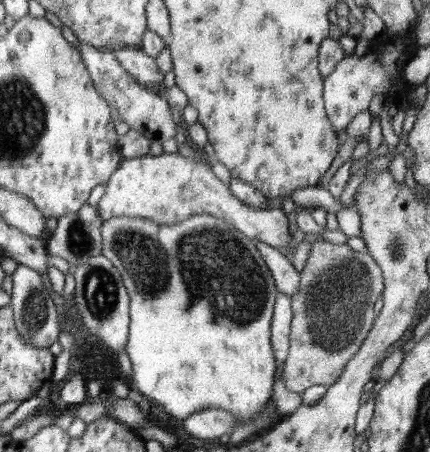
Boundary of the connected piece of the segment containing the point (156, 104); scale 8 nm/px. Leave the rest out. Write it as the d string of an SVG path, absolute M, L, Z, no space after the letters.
M79 42L79 54L81 54L81 60L93 80L93 86L95 90L107 100L109 106L117 108L117 114L123 118L123 122L137 130L139 134L147 136L151 142L159 140L159 142L165 142L165 140L171 140L175 136L175 130L177 130L177 124L173 122L171 118L171 106L167 106L167 100L157 96L155 92L149 92L145 88L141 88L135 80L135 76L131 76L129 72L125 72L121 68L121 64L117 62L117 58L109 52L109 50L101 50L101 48L95 48L95 46L89 46L85 42Z

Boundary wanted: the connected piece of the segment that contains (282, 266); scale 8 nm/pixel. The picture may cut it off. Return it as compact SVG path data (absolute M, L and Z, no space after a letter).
M257 242L257 252L261 256L261 260L267 264L267 268L271 270L271 276L275 280L275 286L279 290L279 294L285 294L285 296L293 296L297 294L299 290L299 272L291 266L291 262L279 254L275 248L263 244L263 242Z

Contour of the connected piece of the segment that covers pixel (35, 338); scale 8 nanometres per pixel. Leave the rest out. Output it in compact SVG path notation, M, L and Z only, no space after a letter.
M17 266L17 270L11 274L13 280L13 290L11 290L11 312L13 312L13 326L19 332L21 340L41 348L49 348L53 342L57 342L59 336L59 308L55 306L55 298L47 286L47 280L37 272L27 266Z

